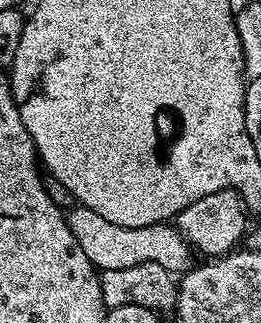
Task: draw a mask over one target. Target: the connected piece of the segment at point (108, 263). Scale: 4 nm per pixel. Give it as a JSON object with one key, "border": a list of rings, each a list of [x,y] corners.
{"border":[[[75,206],[66,216],[68,226],[72,230],[72,238],[76,238],[80,250],[88,254],[88,258],[99,270],[124,270],[124,266],[140,266],[140,262],[156,262],[156,266],[164,266],[164,270],[182,274],[191,267],[192,249],[190,243],[182,237],[173,223],[153,224],[152,226],[116,226],[116,222],[108,222],[96,214],[96,210],[88,210]]]}

